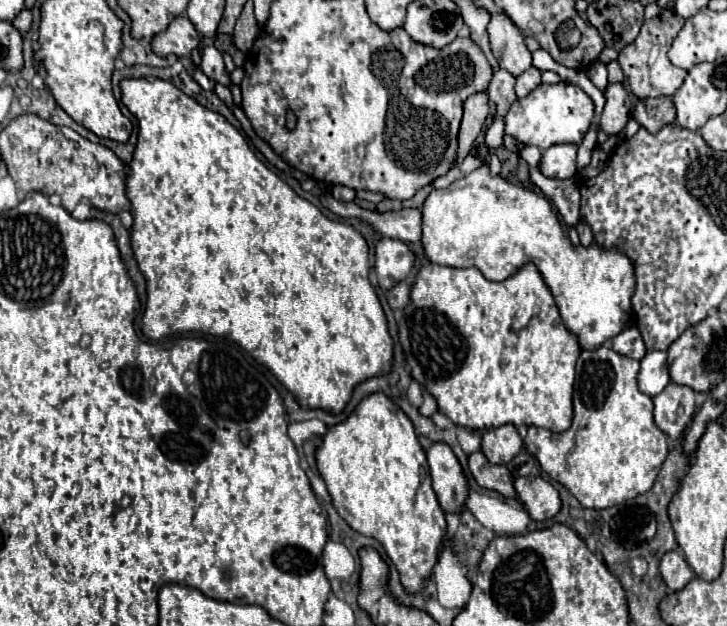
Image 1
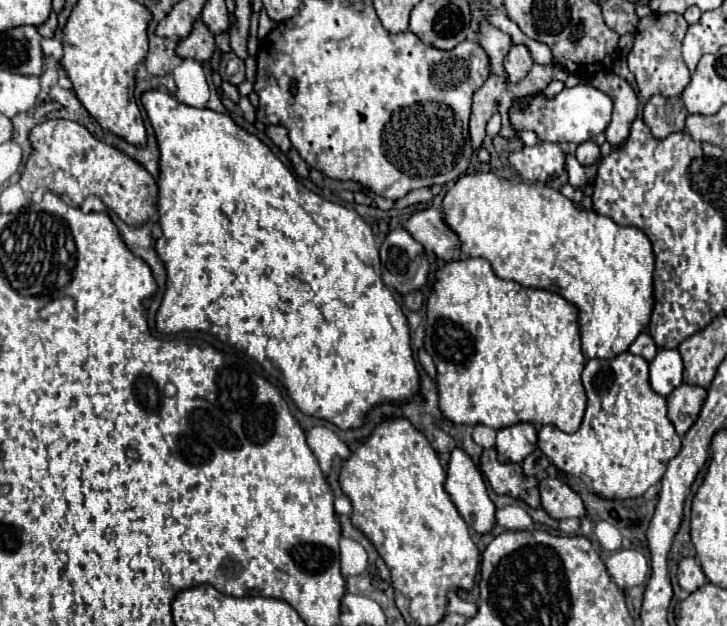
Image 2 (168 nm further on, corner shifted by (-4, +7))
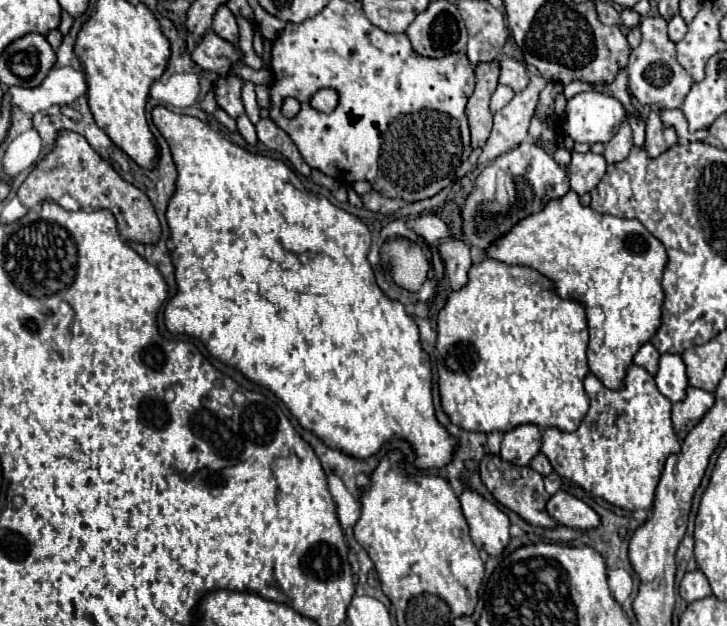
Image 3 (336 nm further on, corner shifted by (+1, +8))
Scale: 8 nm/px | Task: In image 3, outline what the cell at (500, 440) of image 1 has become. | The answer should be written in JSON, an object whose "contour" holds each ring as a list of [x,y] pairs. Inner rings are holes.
{"contour":[[[523,424],[505,432],[501,442],[501,458],[505,462],[527,466],[541,448],[541,432],[535,424]]]}

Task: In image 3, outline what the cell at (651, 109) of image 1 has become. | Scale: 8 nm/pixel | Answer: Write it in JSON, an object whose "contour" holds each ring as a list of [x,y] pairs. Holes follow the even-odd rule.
{"contour":[[[651,108],[645,124],[645,150],[651,158],[677,144],[677,134],[673,132],[673,128],[661,124],[661,108]]]}

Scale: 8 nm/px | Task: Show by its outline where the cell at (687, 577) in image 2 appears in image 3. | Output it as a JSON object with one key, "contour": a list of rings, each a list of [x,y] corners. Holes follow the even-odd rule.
{"contour":[[[701,570],[687,572],[679,584],[679,594],[685,602],[695,602],[699,598],[705,598],[711,594],[711,586]]]}

